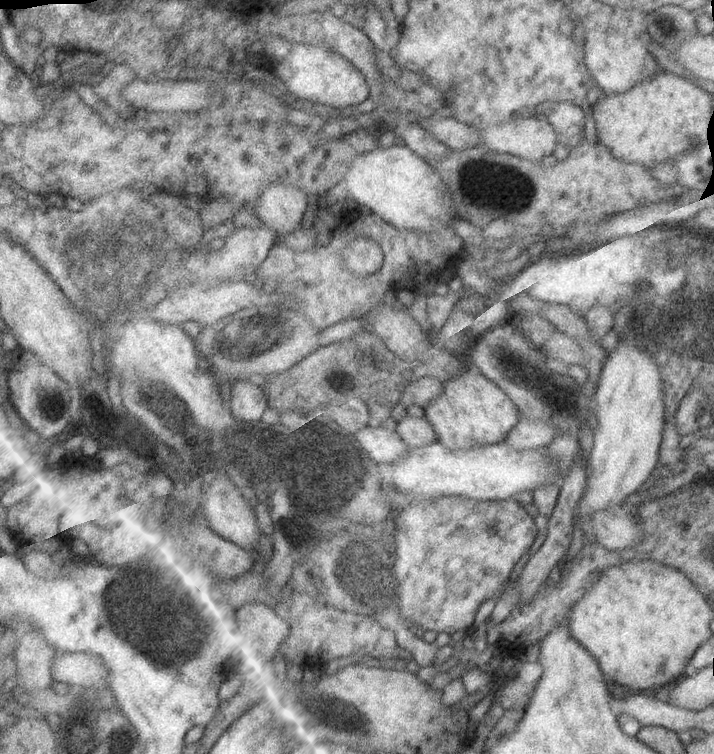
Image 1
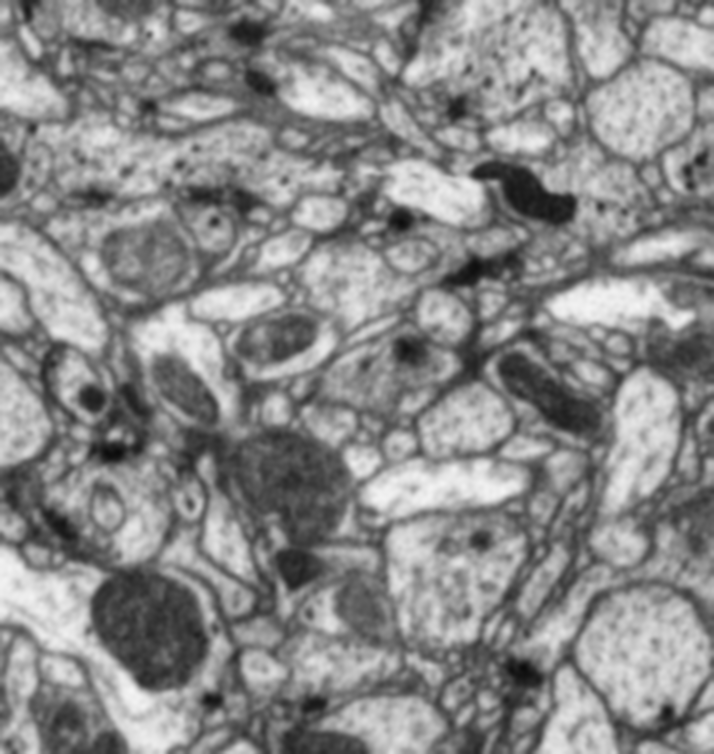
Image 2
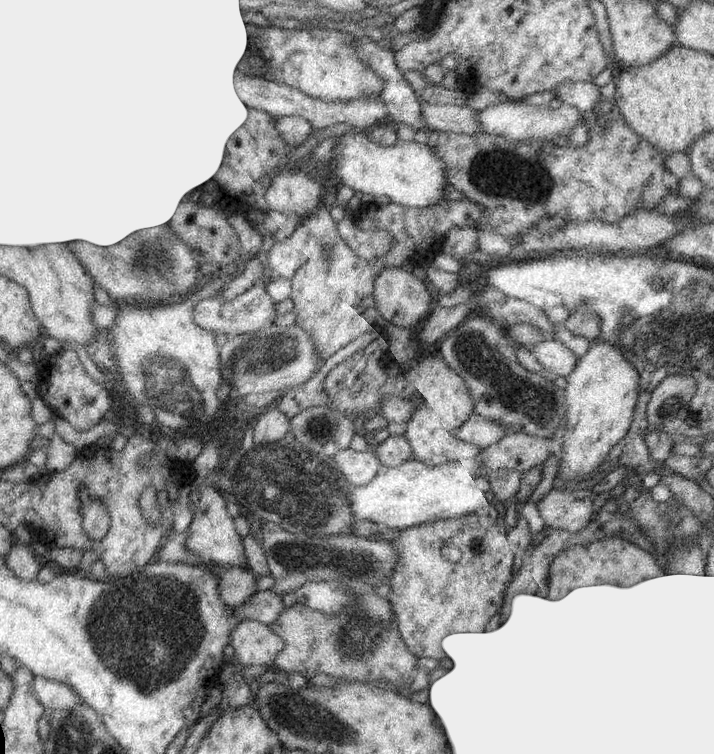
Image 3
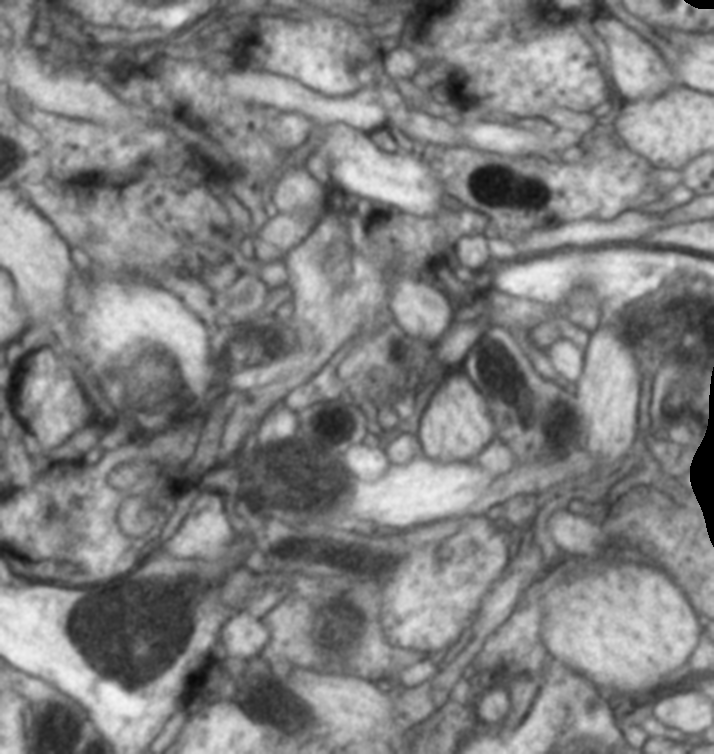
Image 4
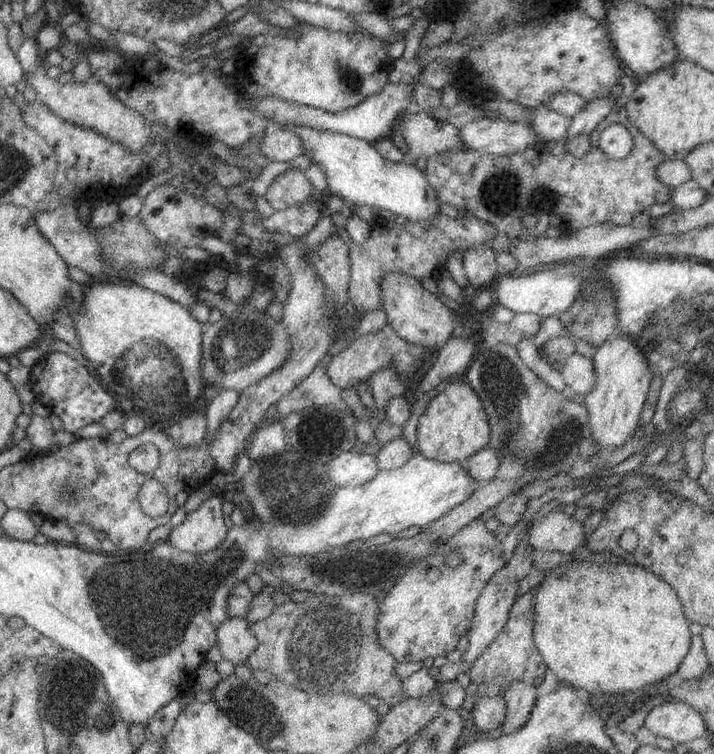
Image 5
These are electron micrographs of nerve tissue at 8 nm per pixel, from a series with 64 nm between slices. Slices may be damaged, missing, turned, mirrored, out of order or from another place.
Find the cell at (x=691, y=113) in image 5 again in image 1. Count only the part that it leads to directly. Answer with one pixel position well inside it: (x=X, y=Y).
(x=652, y=125)

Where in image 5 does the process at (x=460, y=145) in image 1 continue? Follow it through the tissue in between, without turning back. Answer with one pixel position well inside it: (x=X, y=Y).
(x=421, y=134)

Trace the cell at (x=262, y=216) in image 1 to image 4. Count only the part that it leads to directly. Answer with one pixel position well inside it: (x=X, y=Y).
(x=302, y=190)

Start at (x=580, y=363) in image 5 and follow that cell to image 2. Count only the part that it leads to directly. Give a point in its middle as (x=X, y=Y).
(x=591, y=373)

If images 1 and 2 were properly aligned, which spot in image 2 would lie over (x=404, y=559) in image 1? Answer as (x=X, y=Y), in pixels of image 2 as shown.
(x=396, y=582)

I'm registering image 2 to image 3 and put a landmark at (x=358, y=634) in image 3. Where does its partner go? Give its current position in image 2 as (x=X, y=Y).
(x=356, y=641)

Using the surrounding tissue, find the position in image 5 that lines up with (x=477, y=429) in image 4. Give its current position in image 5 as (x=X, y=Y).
(x=477, y=433)

